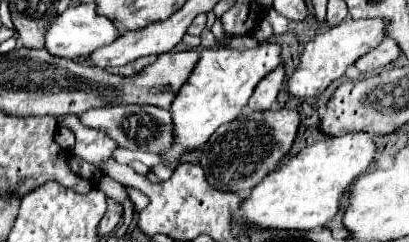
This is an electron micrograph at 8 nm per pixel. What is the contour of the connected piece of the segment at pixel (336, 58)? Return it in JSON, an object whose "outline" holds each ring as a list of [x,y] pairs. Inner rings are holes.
{"outline":[[[347,18],[339,26],[319,32],[305,46],[305,50],[301,54],[301,64],[289,80],[289,92],[299,98],[321,94],[333,80],[341,78],[345,74],[347,66],[355,64],[363,54],[367,54],[369,50],[379,46],[379,42],[385,36],[387,36],[387,22],[383,22],[381,18],[365,18],[365,20]]]}

